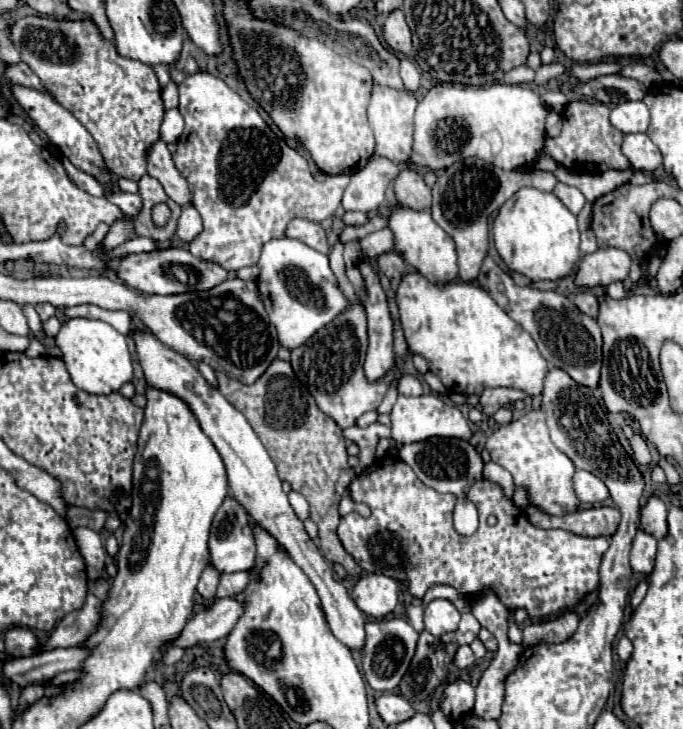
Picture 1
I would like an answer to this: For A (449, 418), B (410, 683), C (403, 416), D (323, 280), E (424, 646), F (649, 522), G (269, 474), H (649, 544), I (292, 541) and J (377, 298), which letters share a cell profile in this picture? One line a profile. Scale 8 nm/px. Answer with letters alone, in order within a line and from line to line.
A C
B E
D
F
G I
H
J

